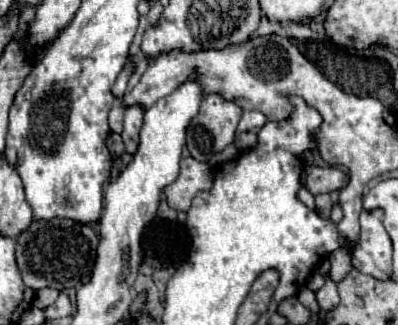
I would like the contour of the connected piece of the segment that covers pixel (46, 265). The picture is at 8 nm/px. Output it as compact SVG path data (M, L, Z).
M68 218L34 220L32 226L16 238L16 260L26 286L32 290L46 286L64 290L88 282L96 260L96 246L98 236L86 224L78 224Z

